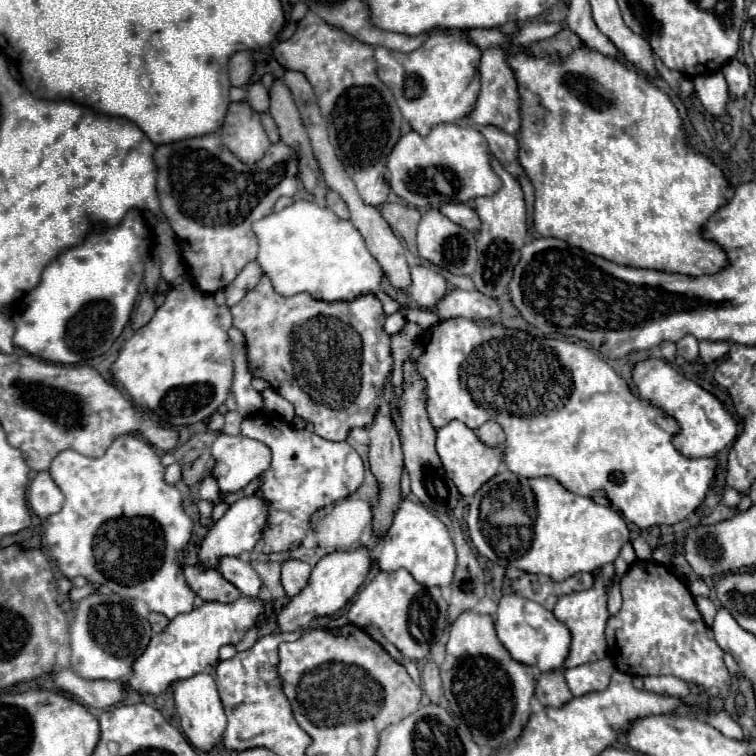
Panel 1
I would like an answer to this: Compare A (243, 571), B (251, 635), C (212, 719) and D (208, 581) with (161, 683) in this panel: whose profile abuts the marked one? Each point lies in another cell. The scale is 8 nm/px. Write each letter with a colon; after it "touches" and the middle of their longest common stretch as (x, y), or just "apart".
A: touches (250, 597)
B: touches (245, 632)
C: touches (189, 677)
D: touches (223, 602)

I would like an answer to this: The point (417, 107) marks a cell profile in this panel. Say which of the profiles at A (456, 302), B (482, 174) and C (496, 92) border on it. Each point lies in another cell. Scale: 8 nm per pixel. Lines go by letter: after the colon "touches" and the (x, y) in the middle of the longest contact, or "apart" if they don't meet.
A: apart
B: touches (435, 126)
C: touches (478, 83)

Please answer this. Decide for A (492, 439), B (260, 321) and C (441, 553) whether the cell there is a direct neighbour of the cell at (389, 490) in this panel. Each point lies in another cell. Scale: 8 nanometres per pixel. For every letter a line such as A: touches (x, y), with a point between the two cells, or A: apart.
A: apart
B: touches (374, 418)
C: touches (399, 504)

